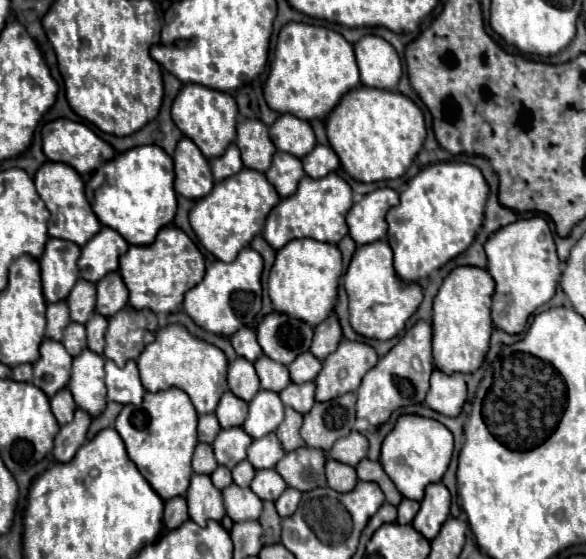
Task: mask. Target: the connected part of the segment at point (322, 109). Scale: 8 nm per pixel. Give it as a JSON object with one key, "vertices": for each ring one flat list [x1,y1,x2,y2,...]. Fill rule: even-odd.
{"vertices":[[302,22,282,26,274,62,264,84,264,98,272,110,278,114,292,112,294,116,304,116,304,120,322,120,338,104,340,96,356,86,360,86,360,72,354,48,340,32]]}

